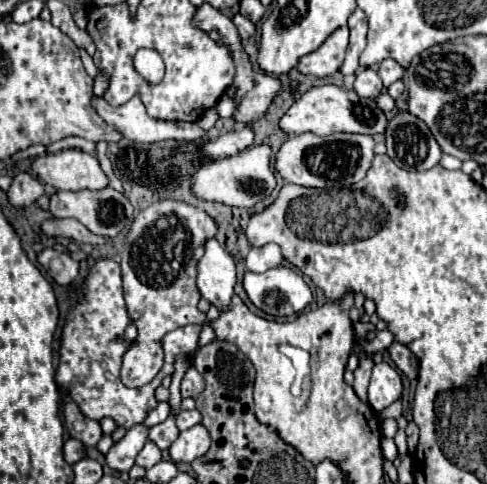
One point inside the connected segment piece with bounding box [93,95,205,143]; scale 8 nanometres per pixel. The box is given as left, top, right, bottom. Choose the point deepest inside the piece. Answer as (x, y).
(131, 121)

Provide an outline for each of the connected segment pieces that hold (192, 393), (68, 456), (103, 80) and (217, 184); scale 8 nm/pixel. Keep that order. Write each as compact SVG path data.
M189 367L189 371L185 373L185 377L181 381L181 395L183 397L197 397L203 387L205 387L203 377L197 373L195 367Z
M67 439L63 445L63 455L65 455L65 461L69 465L73 465L87 457L87 447L81 445L81 441L77 441L77 439Z
M99 71L95 77L95 95L103 97L107 89L109 89L109 75L105 71Z
M267 143L253 145L233 157L213 161L203 165L191 175L189 191L193 197L201 201L213 201L223 203L227 207L239 207L239 209L253 209L257 203L271 197L271 193L277 189L277 177L271 167L273 149Z

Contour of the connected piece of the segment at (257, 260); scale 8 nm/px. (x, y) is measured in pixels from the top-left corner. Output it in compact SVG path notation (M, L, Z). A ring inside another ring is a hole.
M269 243L259 249L253 247L245 259L247 269L253 273L265 273L273 267L279 267L281 263L283 263L283 255L281 255L279 245L275 245L275 243Z

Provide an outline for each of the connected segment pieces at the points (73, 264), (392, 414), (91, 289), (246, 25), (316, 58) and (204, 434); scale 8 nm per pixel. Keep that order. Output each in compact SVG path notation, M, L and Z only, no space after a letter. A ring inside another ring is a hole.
M43 249L39 253L39 263L45 271L59 283L61 287L69 287L79 277L79 261L75 261L69 253L61 253L55 249Z
M401 400L395 401L389 407L385 408L384 410L378 412L380 421L383 422L384 419L393 418L398 419L402 416L402 402Z
M97 261L97 265L91 269L87 285L83 289L83 295L79 299L79 305L75 311L69 313L65 329L63 329L63 341L59 349L59 369L57 369L57 385L67 387L73 401L79 405L85 417L91 419L103 419L111 417L119 427L133 427L137 423L143 423L151 409L157 407L155 389L161 385L161 379L165 375L173 373L173 361L181 353L193 353L199 341L201 327L199 325L185 325L169 333L169 337L163 337L163 351L165 351L165 363L157 377L137 389L129 389L121 383L121 361L123 353L131 347L129 341L123 339L123 333L129 325L129 313L125 309L123 299L123 287L121 287L121 269L115 261Z
M235 13L235 15L231 17L231 21L237 25L237 31L241 33L241 37L243 37L243 39L253 37L253 33L255 33L255 25L253 25L247 17L243 17L241 13Z
M339 27L317 51L299 59L297 71L301 75L313 75L313 77L333 75L335 71L339 71L343 63L347 45L349 45L349 27Z
M199 423L187 431L181 431L177 441L171 445L169 455L175 463L193 463L197 457L203 457L211 445L209 431Z

